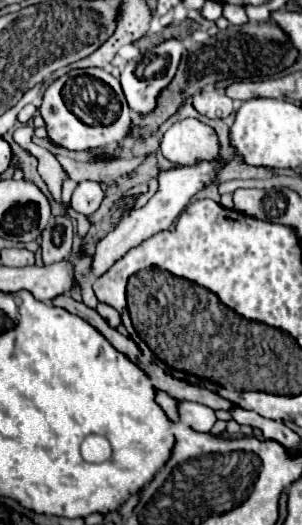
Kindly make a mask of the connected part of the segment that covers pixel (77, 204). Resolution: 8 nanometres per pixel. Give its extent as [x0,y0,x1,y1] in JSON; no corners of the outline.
[71,182,105,216]

